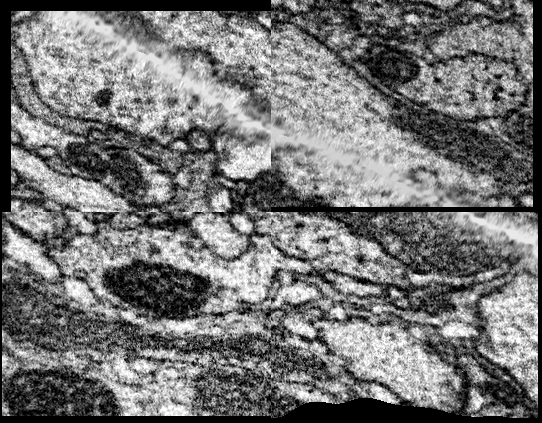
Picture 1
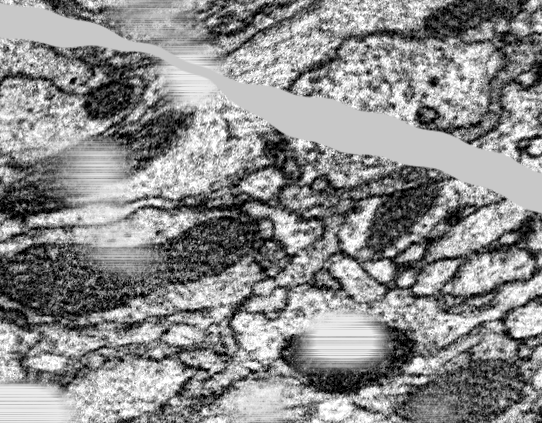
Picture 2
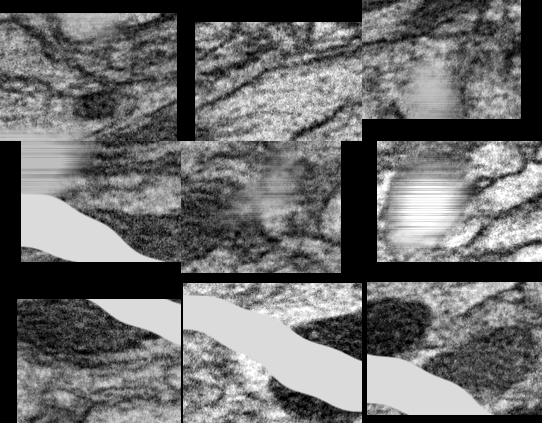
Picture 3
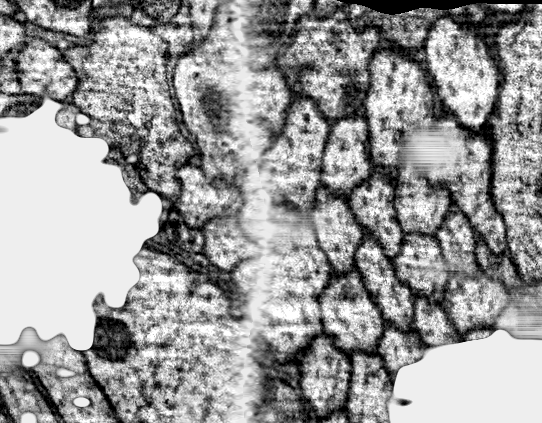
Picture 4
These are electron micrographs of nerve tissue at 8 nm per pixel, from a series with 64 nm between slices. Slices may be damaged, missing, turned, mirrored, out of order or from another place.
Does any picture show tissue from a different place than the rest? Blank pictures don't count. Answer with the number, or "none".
4

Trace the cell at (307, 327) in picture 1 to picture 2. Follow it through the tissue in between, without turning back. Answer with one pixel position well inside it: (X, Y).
(208, 362)

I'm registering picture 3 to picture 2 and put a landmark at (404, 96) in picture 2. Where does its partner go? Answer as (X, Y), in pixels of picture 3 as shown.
(371, 107)

